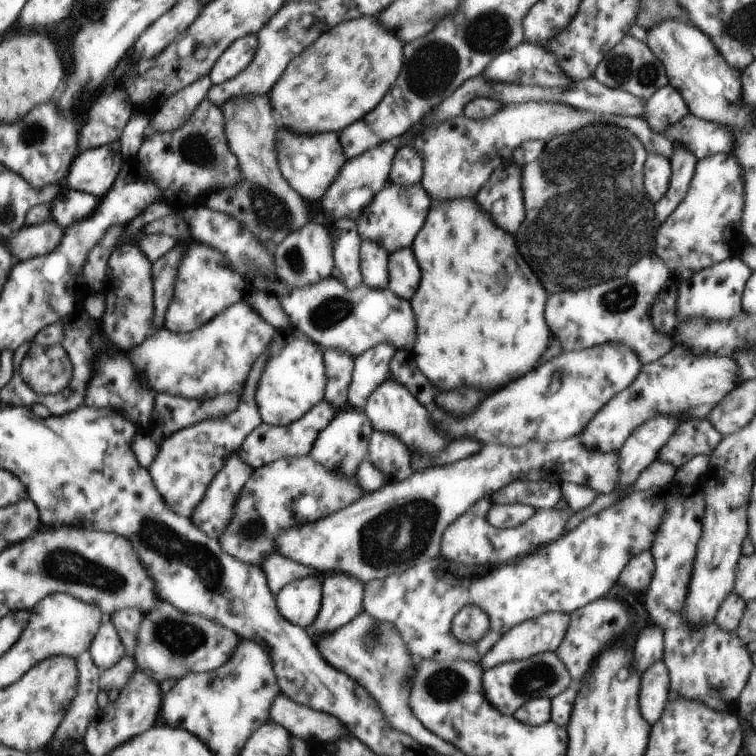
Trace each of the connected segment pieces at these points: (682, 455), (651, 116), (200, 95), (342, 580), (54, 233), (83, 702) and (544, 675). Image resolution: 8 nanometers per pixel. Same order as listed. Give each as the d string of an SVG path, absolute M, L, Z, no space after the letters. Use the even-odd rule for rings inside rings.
M708 420L680 423L658 451L657 460L680 468L695 456L710 456L723 436Z
M670 84L659 88L647 99L645 114L642 118L651 126L655 133L665 132L666 126L680 120L688 114L687 104L678 90Z
M209 75L198 79L185 89L179 90L158 109L158 112L148 122L147 134L169 133L179 129L198 105L206 100L212 82Z
M348 574L328 576L326 582L324 582L324 598L322 598L320 612L318 612L318 616L314 619L314 622L308 626L310 628L308 632L311 637L314 636L314 642L316 644L316 639L336 632L361 612L362 584L354 576L348 576Z
M53 220L41 225L26 225L14 237L6 240L15 261L41 257L52 252L62 240L63 230Z
M89 650L78 657L80 686L78 694L72 702L72 706L67 711L66 718L57 730L52 742L46 746L46 750L51 753L59 753L68 741L74 739L83 740L90 721L98 713L97 696L101 689L99 678L100 670L92 660Z
M542 653L521 661L502 663L493 669L483 671L483 687L490 704L502 714L513 715L531 699L546 697L553 699L574 684L568 669L554 653Z

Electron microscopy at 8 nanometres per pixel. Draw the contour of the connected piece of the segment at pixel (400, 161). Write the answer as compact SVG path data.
M400 146L391 166L388 182L397 183L398 186L412 186L420 182L422 175L420 156L412 148Z

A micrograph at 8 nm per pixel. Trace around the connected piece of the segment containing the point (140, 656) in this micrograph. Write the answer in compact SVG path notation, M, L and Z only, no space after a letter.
M158 601L149 613L144 614L140 626L134 658L137 666L154 677L159 684L168 678L180 681L186 672L212 672L226 664L240 644L240 638L232 630L226 630L224 626L218 628L218 624L209 618L182 612L166 601Z

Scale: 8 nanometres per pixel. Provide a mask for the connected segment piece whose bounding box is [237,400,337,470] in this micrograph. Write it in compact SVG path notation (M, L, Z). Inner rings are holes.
M324 400L309 410L300 420L293 422L292 425L277 427L262 422L245 438L237 455L248 466L251 466L252 470L260 469L280 459L305 457L310 454L314 441L317 440L322 430L330 424L336 413L336 410Z

